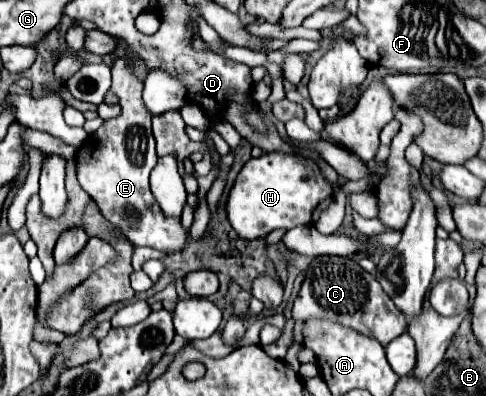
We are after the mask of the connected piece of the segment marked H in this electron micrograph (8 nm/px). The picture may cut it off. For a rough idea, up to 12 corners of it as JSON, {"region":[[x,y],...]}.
{"region":[[302,156],[250,158],[226,212],[240,238],[312,226],[332,202]]}

